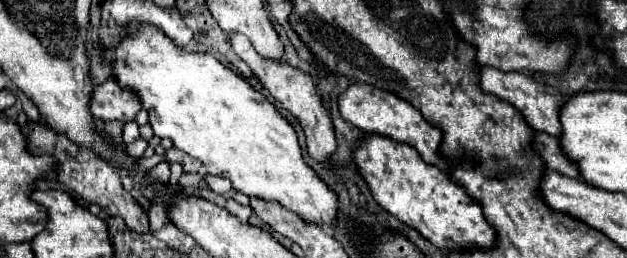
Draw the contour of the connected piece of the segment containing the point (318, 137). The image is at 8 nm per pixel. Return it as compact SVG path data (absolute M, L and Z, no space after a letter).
M231 33L231 47L233 51L253 69L255 77L261 81L261 85L273 95L273 99L277 103L283 105L283 109L287 109L301 125L303 133L305 133L305 145L307 145L307 153L309 157L313 157L315 161L323 163L325 167L329 167L329 161L331 161L331 155L335 153L337 149L337 141L335 141L335 131L333 131L333 123L331 123L331 117L327 113L327 109L323 107L321 103L321 97L317 93L317 87L315 87L315 81L311 79L311 75L307 75L305 71L301 69L295 69L291 67L289 63L285 61L269 61L265 57L261 57L259 53L255 53L253 45L247 41L247 37L239 35L239 33Z

